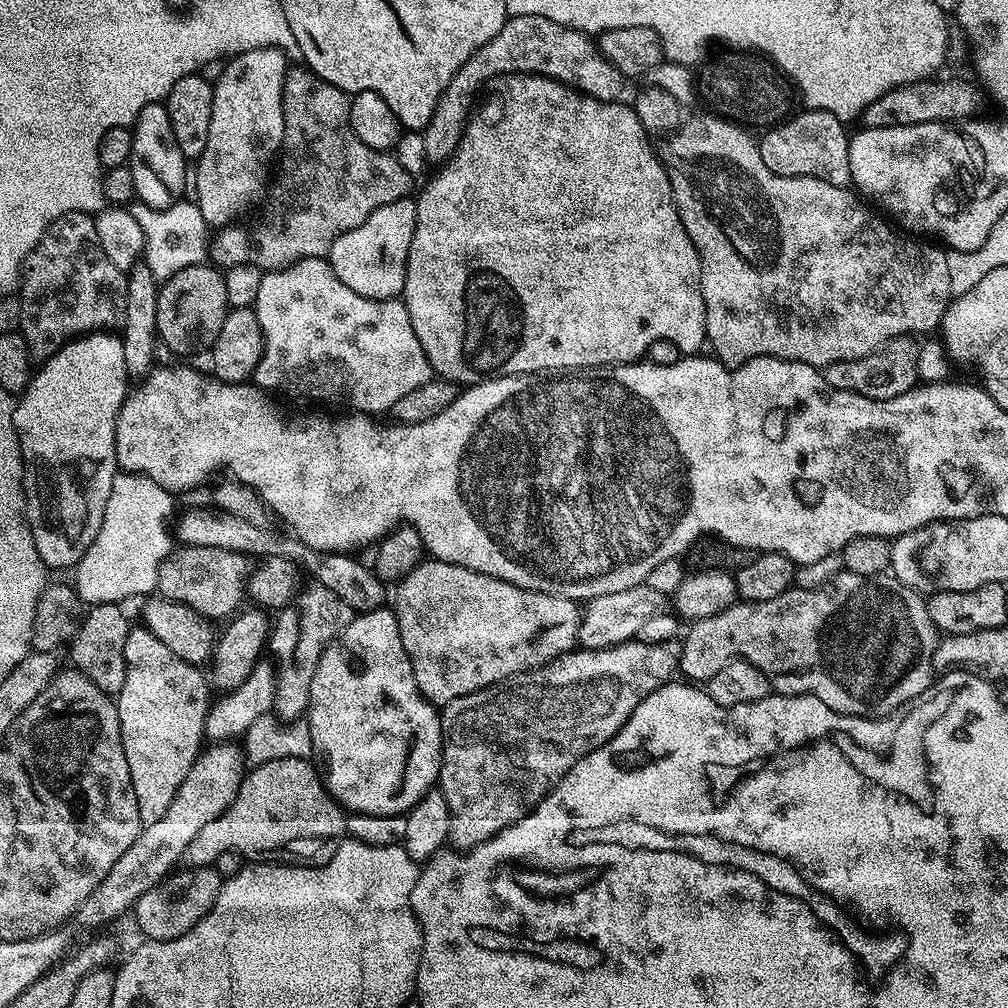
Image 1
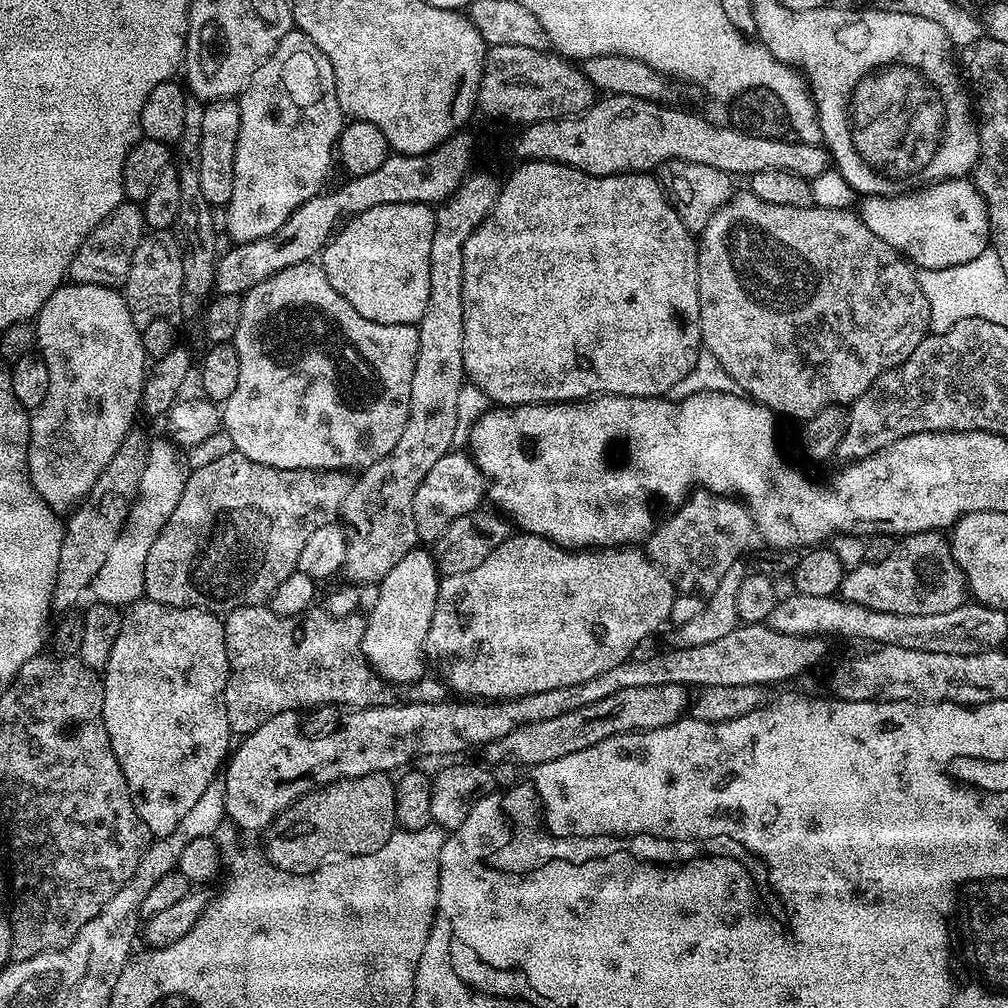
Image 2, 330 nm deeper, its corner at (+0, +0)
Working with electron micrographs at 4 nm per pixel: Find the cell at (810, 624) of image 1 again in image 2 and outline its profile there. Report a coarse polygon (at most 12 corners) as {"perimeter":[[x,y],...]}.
{"perimeter":[[678,684],[618,690],[518,726],[492,760],[535,766],[681,719]]}

